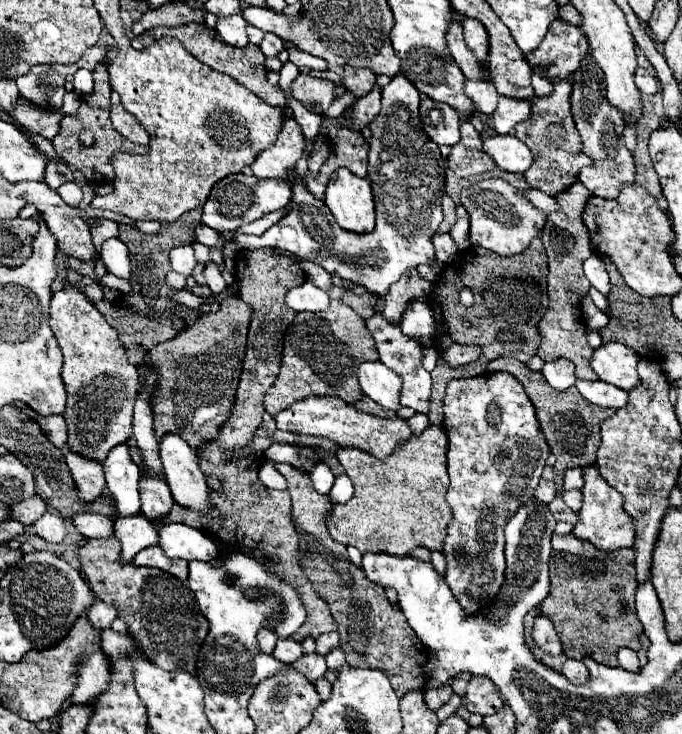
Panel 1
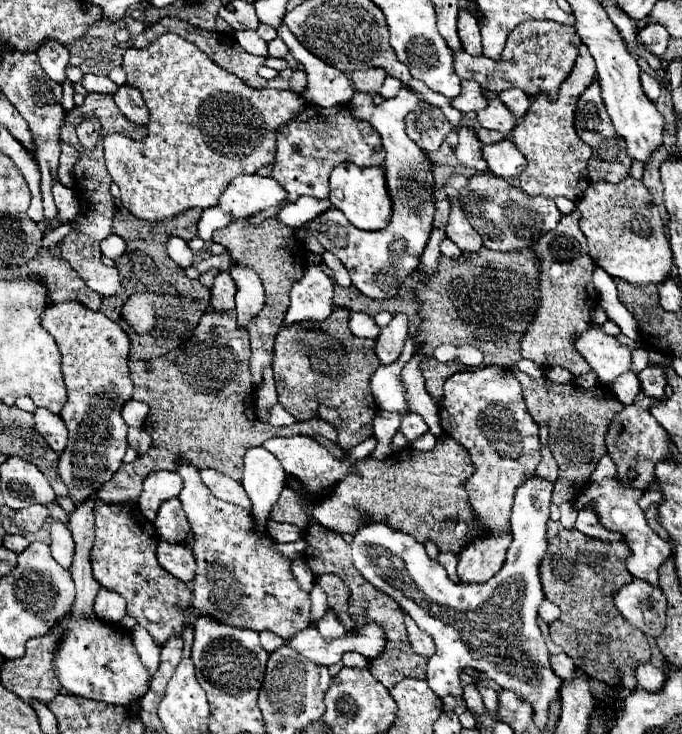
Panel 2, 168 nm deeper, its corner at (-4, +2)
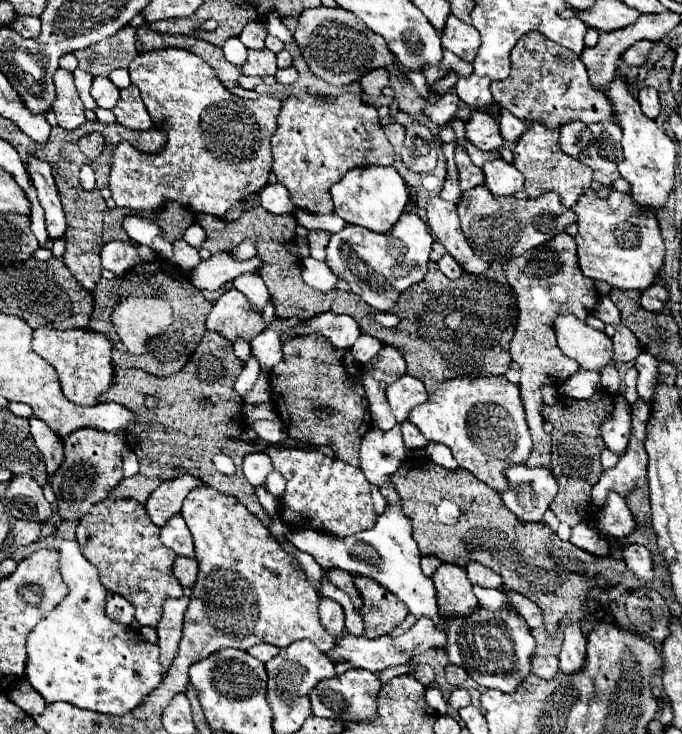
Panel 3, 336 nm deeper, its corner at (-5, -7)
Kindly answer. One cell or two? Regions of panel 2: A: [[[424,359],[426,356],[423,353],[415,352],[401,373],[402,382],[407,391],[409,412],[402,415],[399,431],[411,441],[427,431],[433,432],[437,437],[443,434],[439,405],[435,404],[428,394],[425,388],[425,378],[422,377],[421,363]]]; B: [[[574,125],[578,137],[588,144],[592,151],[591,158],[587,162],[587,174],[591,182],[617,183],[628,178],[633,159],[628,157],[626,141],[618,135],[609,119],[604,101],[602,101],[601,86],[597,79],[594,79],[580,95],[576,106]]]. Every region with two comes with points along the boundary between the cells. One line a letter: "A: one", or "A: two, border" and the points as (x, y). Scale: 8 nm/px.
A: two, border (409, 412), (414, 411), (429, 430)
B: one

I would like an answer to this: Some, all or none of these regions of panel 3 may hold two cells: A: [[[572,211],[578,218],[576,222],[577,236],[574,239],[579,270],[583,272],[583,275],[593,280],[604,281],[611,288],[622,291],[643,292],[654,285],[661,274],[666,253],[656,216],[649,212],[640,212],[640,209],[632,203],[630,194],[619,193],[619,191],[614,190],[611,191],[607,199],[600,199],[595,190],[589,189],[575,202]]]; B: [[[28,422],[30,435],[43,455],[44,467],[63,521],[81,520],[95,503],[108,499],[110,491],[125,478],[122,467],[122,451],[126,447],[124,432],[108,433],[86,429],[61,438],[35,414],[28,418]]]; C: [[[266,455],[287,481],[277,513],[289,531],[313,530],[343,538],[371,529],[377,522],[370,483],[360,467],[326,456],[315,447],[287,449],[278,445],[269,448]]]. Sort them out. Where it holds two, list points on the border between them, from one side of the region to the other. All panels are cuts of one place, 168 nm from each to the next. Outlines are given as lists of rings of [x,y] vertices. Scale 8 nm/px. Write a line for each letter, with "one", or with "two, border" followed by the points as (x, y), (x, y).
A: one
B: two, border (62, 438), (63, 459), (49, 477)
C: one

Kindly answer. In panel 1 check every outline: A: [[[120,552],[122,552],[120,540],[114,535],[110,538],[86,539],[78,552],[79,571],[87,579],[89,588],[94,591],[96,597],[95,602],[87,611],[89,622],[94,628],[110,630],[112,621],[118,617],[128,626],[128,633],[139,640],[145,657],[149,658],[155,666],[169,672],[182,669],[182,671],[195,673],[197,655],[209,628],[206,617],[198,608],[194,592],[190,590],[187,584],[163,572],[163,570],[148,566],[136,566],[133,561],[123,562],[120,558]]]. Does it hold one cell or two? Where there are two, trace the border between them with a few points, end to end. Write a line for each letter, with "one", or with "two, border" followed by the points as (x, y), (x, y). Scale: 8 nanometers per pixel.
A: two, border (96, 598), (112, 605), (117, 611), (118, 616)

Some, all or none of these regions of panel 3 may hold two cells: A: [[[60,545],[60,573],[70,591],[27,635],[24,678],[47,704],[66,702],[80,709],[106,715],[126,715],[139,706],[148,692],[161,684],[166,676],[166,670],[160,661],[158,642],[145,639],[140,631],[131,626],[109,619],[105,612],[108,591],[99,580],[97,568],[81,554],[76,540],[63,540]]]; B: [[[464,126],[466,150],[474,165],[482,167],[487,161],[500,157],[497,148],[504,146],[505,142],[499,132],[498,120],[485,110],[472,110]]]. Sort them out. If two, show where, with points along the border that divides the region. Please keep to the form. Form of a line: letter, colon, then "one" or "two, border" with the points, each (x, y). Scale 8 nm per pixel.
A: one
B: two, border (467, 141), (483, 151), (496, 149)

